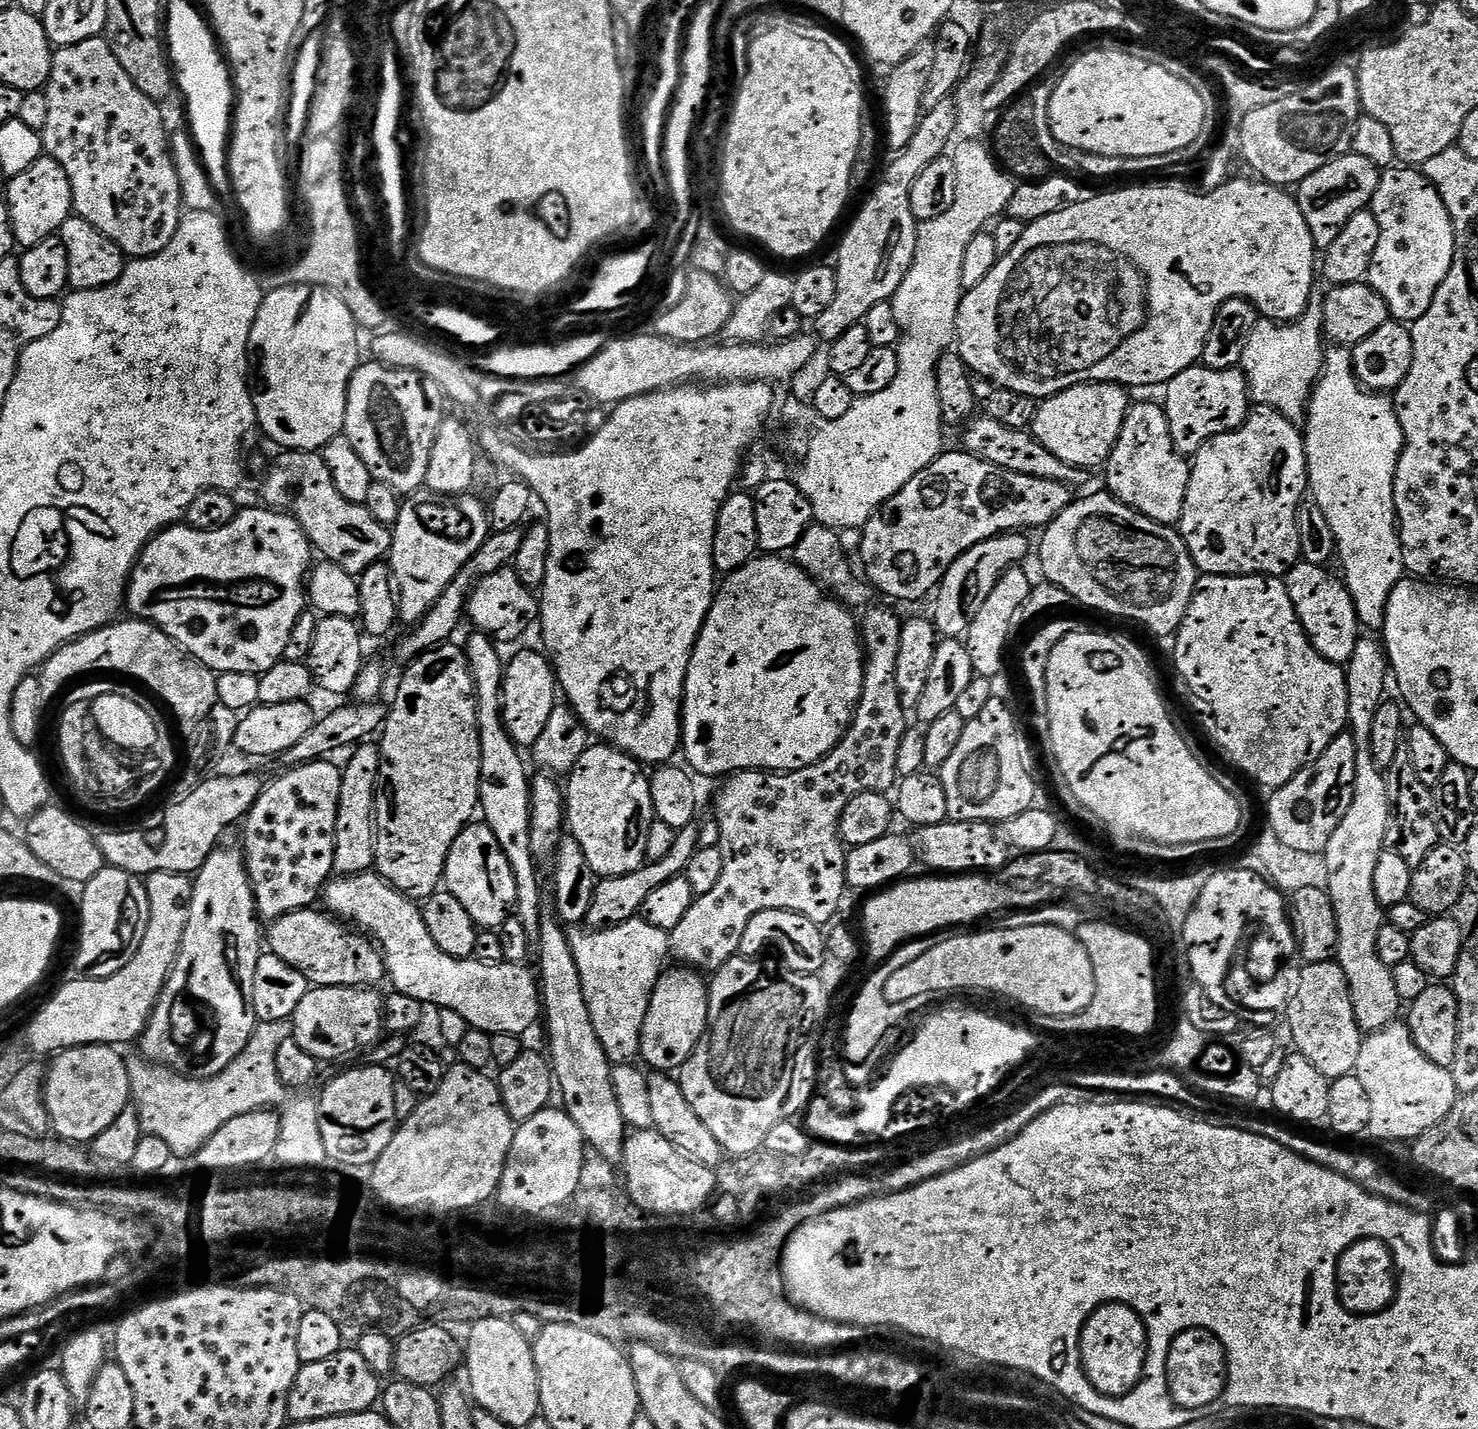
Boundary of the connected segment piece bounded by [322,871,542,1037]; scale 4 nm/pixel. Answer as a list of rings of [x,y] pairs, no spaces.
[[[375,871],[359,872],[357,876],[336,876],[329,880],[322,893],[322,904],[331,915],[355,926],[375,941],[384,957],[387,979],[392,979],[391,987],[395,991],[406,994],[425,1006],[433,1004],[433,1009],[452,1010],[465,1019],[469,1028],[482,1030],[491,1037],[498,1034],[523,1037],[524,1032],[530,1031],[541,1019],[540,986],[531,967],[503,962],[484,963],[475,958],[459,960],[446,954],[446,950],[438,950],[438,942],[430,938],[430,930],[426,930],[424,914],[417,901],[401,894]]]

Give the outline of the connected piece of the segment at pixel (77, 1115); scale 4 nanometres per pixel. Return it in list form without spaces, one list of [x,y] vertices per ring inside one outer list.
[[[87,1044],[81,1048],[66,1048],[46,1072],[44,1102],[48,1106],[50,1128],[61,1140],[87,1145],[95,1140],[122,1110],[129,1107],[130,1089],[125,1057],[107,1044]]]

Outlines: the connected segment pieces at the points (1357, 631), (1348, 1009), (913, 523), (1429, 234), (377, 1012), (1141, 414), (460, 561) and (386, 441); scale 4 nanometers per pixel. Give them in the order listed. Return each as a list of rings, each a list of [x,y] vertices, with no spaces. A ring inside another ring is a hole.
[[[1298,562],[1283,577],[1290,602],[1298,614],[1304,633],[1310,638],[1314,650],[1330,662],[1344,666],[1354,654],[1354,646],[1362,639],[1362,625],[1356,616],[1354,598],[1347,584],[1339,575],[1336,576],[1325,565]]]
[[[1327,960],[1301,967],[1300,981],[1295,981],[1286,1009],[1288,1032],[1296,1043],[1295,1051],[1310,1058],[1315,1068],[1328,1080],[1351,1076],[1356,1071],[1358,1054],[1362,1050],[1362,1033],[1354,1018],[1346,974],[1339,963]]]
[[[963,450],[945,451],[864,525],[860,540],[863,575],[877,593],[885,592],[896,600],[931,597],[948,567],[966,550],[1003,532],[1043,529],[1072,503],[1072,492],[1069,485],[1057,480],[1018,474]]]
[[[1389,166],[1381,171],[1370,211],[1378,218],[1380,233],[1367,283],[1382,294],[1391,319],[1415,322],[1430,310],[1430,302],[1454,262],[1456,239],[1450,214],[1423,171],[1412,166]]]
[[[309,987],[306,998],[298,1002],[292,1021],[292,1039],[318,1062],[340,1060],[356,1051],[379,1044],[384,1032],[384,1006],[381,993],[362,988]]]
[[[1133,403],[1129,407],[1118,442],[1108,456],[1106,471],[1108,471],[1107,491],[1115,496],[1117,500],[1120,500],[1126,506],[1130,506],[1136,512],[1140,512],[1146,518],[1158,521],[1160,524],[1179,525],[1182,518],[1182,506],[1186,502],[1190,464],[1174,446],[1174,442],[1170,438],[1168,419],[1159,403]]]
[[[465,494],[445,496],[436,503],[440,504],[419,504],[416,498],[405,499],[400,505],[398,522],[392,528],[390,567],[398,593],[398,616],[403,623],[405,620],[405,625],[408,626],[416,624],[427,614],[430,606],[434,606],[434,602],[442,594],[442,590],[446,590],[446,586],[454,582],[454,578],[464,569],[466,562],[470,562],[470,558],[490,535],[485,501],[475,500],[472,494]]]
[[[375,362],[361,363],[348,383],[343,435],[350,438],[362,462],[370,466],[372,479],[386,482],[386,486],[401,494],[416,494],[419,488],[425,487],[426,466],[430,466],[430,450],[434,450],[434,438],[442,419],[442,413],[428,401],[428,392],[423,383],[421,373],[411,368],[388,368]]]

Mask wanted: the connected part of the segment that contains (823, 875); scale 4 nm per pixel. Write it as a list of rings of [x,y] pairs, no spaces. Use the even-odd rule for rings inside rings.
[[[871,608],[858,620],[866,661],[860,704],[852,714],[852,725],[845,730],[838,746],[834,746],[828,756],[802,770],[775,774],[749,770],[729,775],[721,783],[725,784],[716,796],[714,818],[720,831],[722,874],[718,883],[710,889],[710,894],[697,896],[690,910],[686,910],[686,918],[682,918],[670,934],[671,955],[677,956],[681,965],[715,974],[729,958],[739,953],[742,934],[746,934],[750,918],[754,918],[754,914],[762,914],[762,910],[797,912],[821,926],[833,923],[831,920],[835,918],[848,888],[844,861],[846,845],[840,838],[840,819],[850,800],[858,794],[888,794],[895,789],[898,783],[898,749],[902,747],[902,734],[906,734],[910,727],[910,716],[902,706],[902,698],[898,698],[898,681],[894,678],[902,620],[888,608]]]

